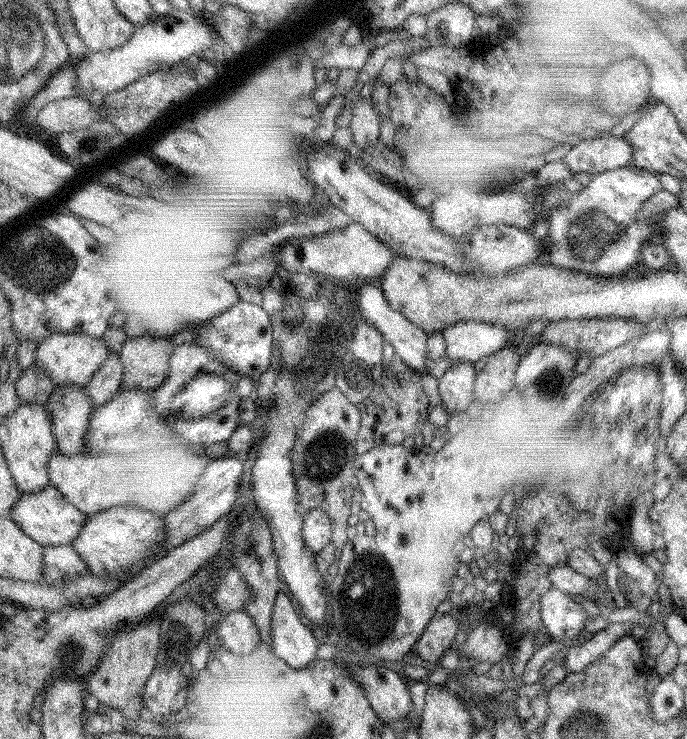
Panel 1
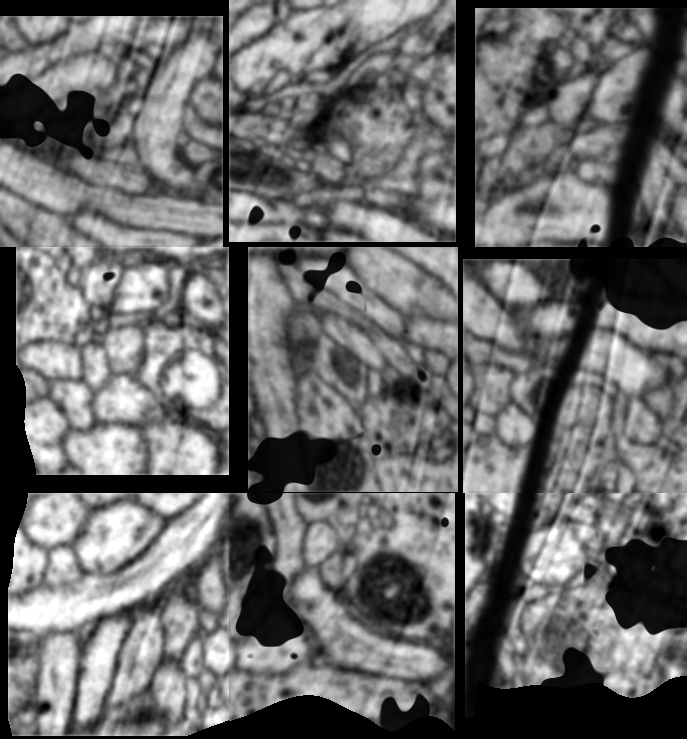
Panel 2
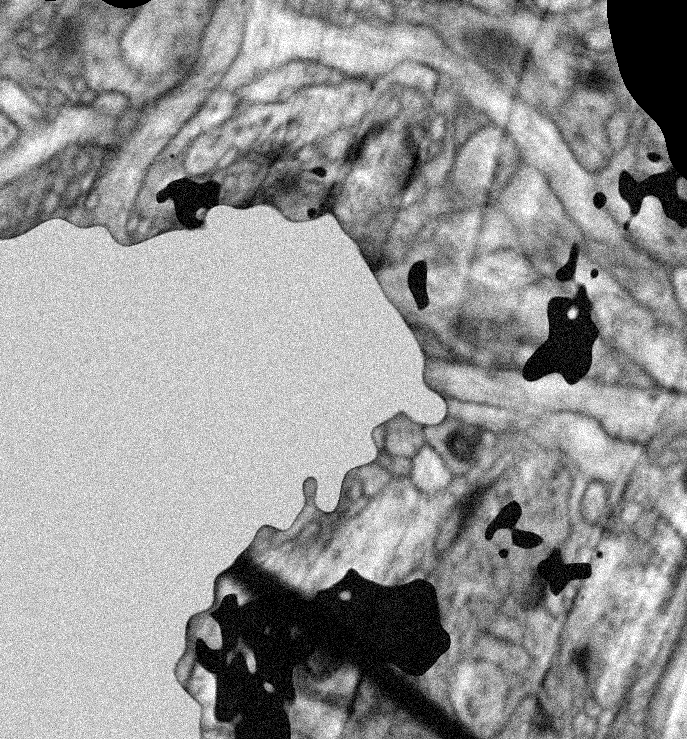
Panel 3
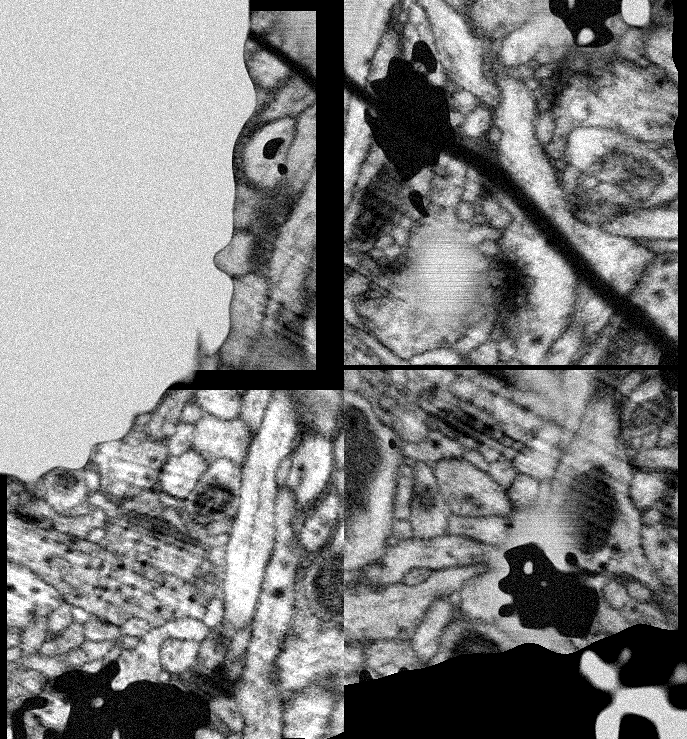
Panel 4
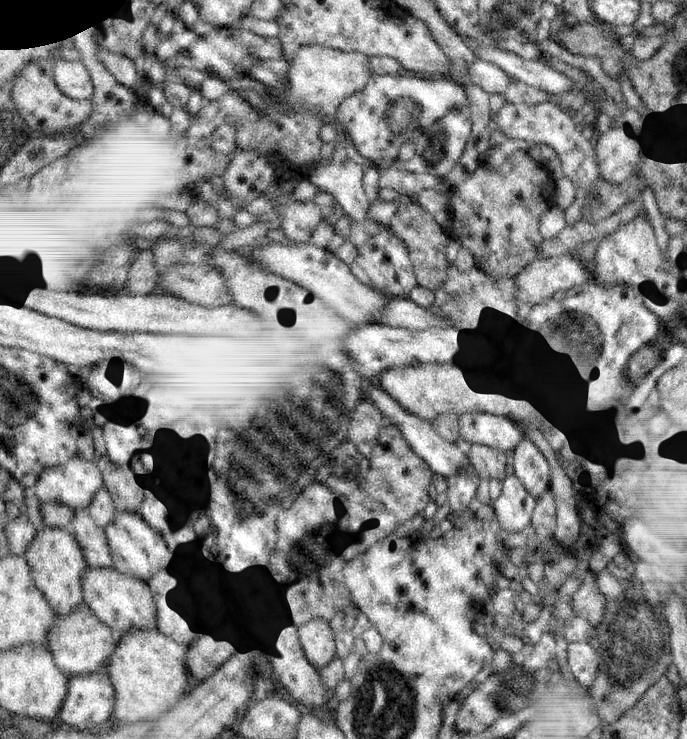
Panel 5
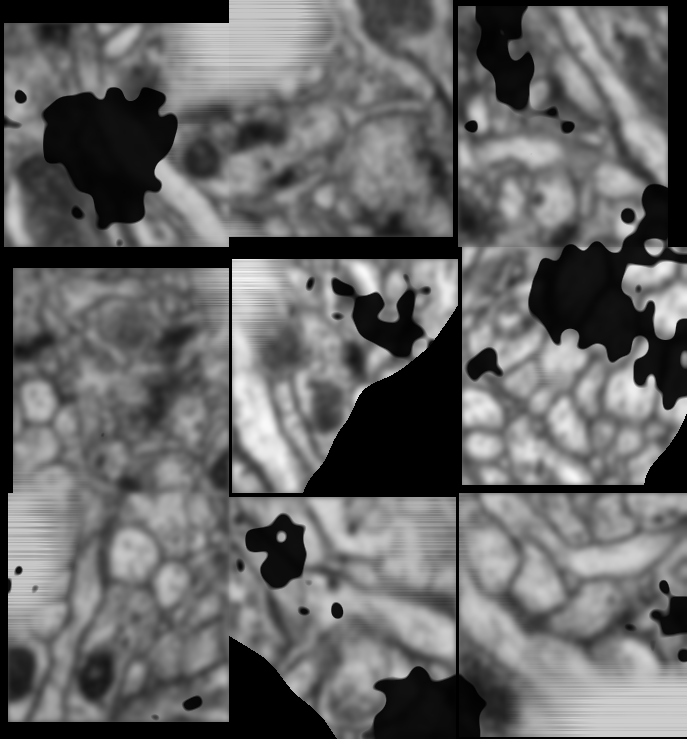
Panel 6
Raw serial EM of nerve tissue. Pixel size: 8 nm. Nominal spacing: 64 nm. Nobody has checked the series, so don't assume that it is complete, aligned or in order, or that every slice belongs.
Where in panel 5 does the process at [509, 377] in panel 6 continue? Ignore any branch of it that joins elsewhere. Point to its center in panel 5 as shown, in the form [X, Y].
[127, 490]

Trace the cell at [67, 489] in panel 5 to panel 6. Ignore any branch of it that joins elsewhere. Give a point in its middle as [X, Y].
[566, 429]

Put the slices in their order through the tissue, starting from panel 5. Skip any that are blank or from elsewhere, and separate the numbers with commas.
5, 1, 3, 2, 4, 6

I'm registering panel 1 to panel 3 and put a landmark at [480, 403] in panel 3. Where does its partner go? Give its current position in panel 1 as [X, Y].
[590, 317]

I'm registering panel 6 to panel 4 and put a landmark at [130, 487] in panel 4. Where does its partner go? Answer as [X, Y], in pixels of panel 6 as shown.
[72, 364]

